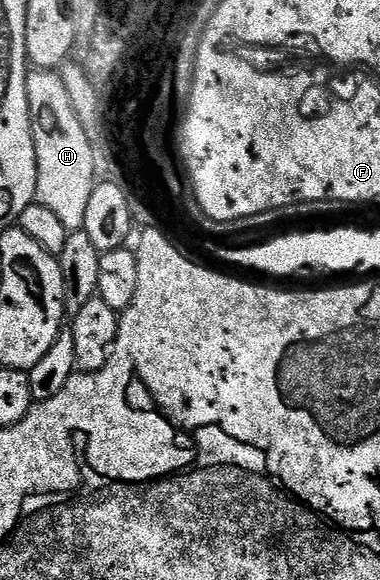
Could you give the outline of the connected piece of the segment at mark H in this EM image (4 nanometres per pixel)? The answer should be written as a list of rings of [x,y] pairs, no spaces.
[[[33,70],[28,77],[28,107],[32,110],[32,132],[38,161],[35,202],[46,205],[66,225],[69,233],[84,226],[90,193],[96,188],[94,154],[78,119],[63,77],[55,70]]]

